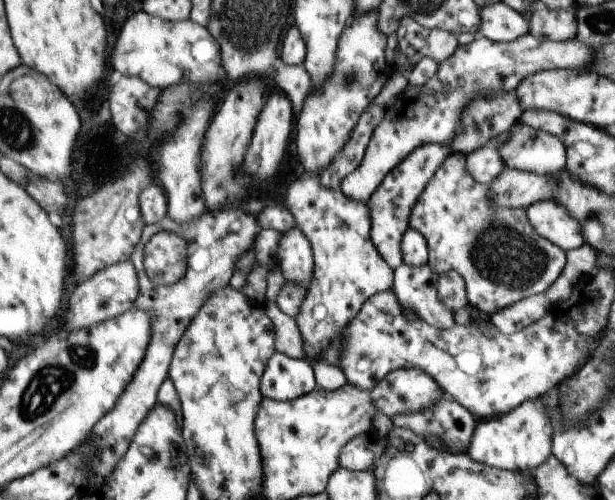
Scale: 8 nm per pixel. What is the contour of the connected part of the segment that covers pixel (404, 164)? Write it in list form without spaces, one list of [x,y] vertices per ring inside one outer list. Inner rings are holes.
[[[426,144],[417,147],[385,175],[385,178],[379,183],[379,186],[365,203],[370,214],[369,238],[371,239],[371,244],[376,248],[377,254],[383,259],[383,262],[392,271],[402,264],[400,242],[403,231],[408,229],[408,218],[411,209],[418,196],[423,192],[427,181],[431,179],[433,173],[437,171],[450,153],[452,151],[449,147],[436,144]]]

